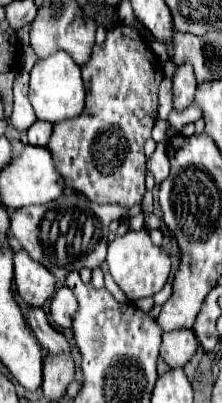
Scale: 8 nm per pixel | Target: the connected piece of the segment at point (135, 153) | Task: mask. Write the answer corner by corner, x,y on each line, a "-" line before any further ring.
116,25
106,33
102,47
94,45
90,59
82,65
86,85
84,113
54,125
48,149
66,187
96,203
122,203
132,207
144,195
144,143
156,121
158,87
164,79
160,63
150,53
140,33

